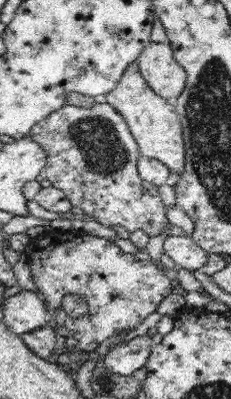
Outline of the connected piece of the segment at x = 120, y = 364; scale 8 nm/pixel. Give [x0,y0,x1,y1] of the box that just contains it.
[106,335,156,376]

